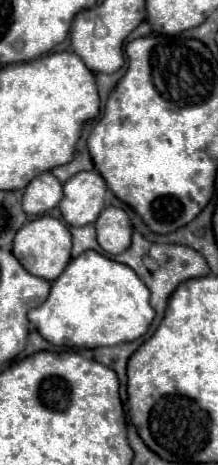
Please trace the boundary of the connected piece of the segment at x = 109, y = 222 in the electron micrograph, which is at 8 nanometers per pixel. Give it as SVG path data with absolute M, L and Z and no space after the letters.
M109 206L105 208L97 222L97 242L109 254L121 254L131 246L131 220L125 210Z

